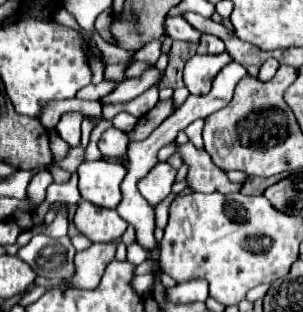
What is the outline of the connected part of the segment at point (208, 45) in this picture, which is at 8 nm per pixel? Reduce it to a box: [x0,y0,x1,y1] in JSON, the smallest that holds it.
[198,35,224,55]

